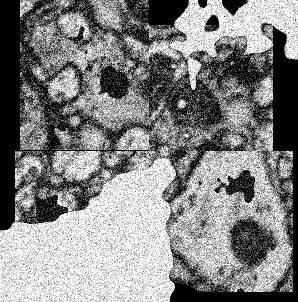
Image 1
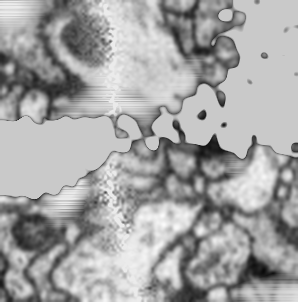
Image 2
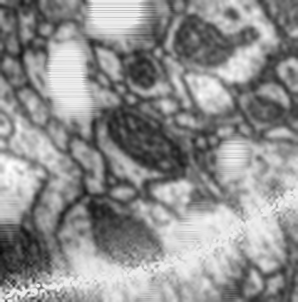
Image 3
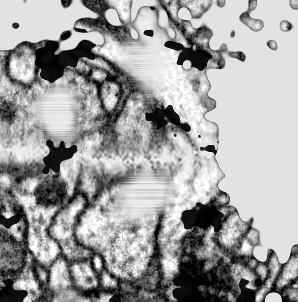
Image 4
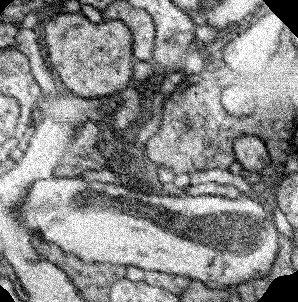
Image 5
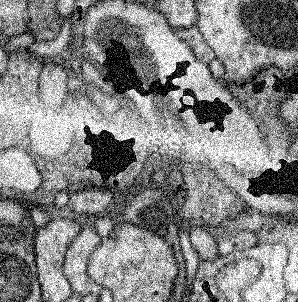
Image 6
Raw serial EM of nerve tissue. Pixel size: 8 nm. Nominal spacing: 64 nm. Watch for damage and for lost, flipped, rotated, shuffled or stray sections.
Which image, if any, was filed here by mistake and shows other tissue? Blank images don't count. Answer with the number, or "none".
3

